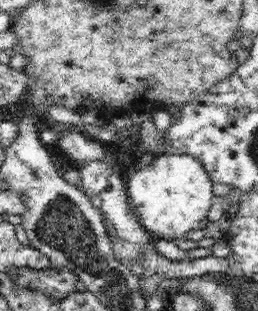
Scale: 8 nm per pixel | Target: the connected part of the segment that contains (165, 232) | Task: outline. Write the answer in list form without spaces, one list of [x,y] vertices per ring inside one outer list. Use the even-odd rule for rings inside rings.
[[[168,152],[153,156],[143,164],[136,164],[128,173],[125,188],[132,212],[148,232],[156,232],[164,239],[182,239],[184,233],[194,229],[197,222],[206,217],[214,195],[212,182],[204,162],[196,156]]]

